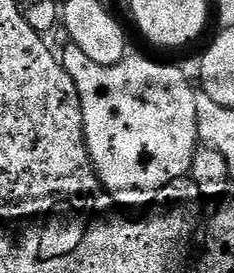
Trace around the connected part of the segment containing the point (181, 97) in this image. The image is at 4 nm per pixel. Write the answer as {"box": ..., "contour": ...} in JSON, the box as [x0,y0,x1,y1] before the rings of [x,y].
{"box":[60,43,200,209],"contour":[[[67,43],[65,47],[60,52],[60,59],[72,82],[76,82],[76,90],[80,94],[86,145],[94,171],[115,205],[145,209],[154,203],[168,182],[190,175],[192,158],[200,147],[195,85],[190,85],[189,78],[174,64],[161,64],[146,56],[127,54],[120,62],[100,66],[100,62],[92,62],[92,58],[74,44]]]}

